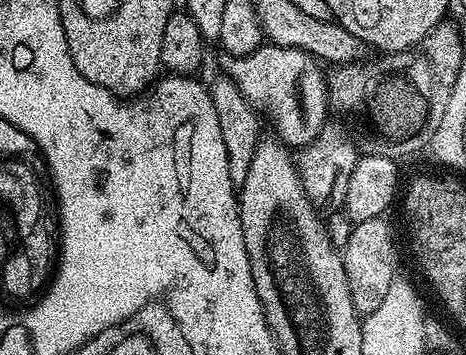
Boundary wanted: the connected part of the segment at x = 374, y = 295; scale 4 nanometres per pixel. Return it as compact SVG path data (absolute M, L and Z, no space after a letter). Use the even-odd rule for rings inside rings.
M380 216L357 221L345 248L341 249L344 274L348 274L348 290L352 294L352 306L356 306L362 318L372 314L372 310L384 302L388 286L392 286L396 278L397 272L394 271L398 268L398 248L394 245L394 232L388 221Z

